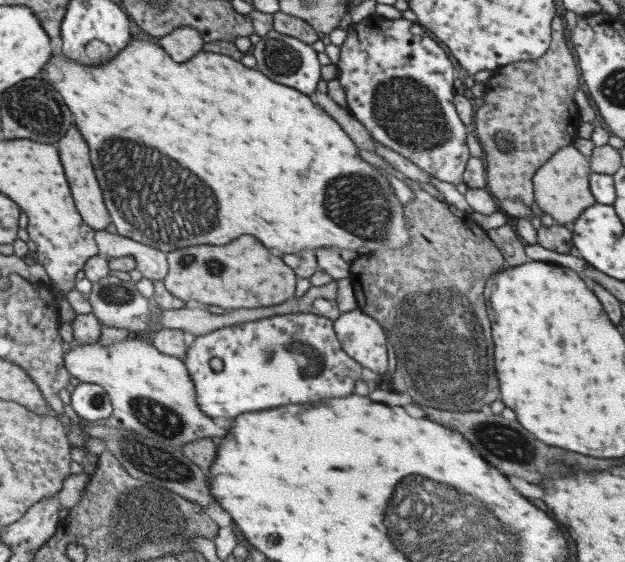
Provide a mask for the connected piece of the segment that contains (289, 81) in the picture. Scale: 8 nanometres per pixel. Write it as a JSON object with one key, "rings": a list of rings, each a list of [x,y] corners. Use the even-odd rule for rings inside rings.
{"rings":[[[271,29],[267,34],[260,36],[259,41],[251,46],[248,51],[256,60],[255,70],[289,88],[294,88],[304,95],[309,96],[319,82],[319,63],[316,52],[310,45],[296,38],[275,32]]]}

